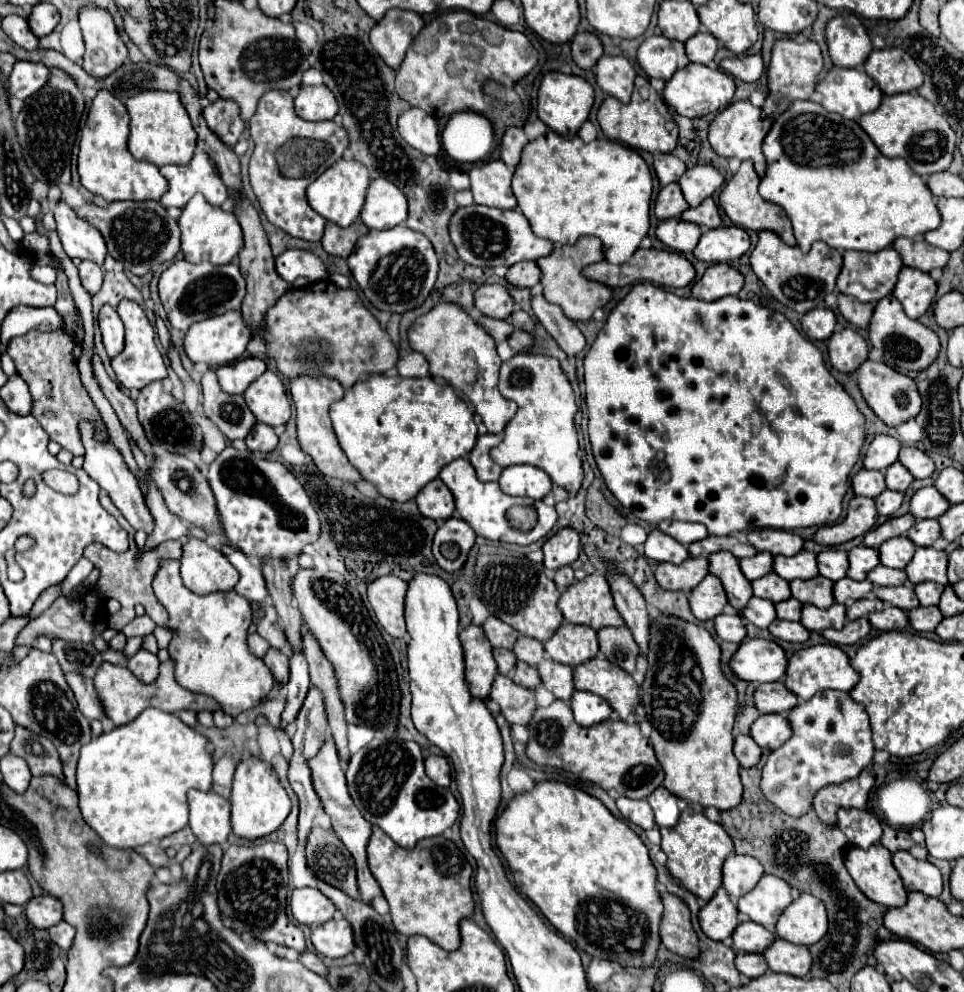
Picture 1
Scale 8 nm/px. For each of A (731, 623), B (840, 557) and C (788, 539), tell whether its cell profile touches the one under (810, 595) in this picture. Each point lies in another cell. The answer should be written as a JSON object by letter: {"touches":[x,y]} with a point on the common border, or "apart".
{"A":"apart","B":{"touches":[826,577]},"C":"apart"}

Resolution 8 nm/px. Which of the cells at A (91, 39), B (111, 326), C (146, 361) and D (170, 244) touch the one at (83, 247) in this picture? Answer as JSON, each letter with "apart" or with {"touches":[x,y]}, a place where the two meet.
{"A":"apart","B":"apart","C":"apart","D":{"touches":[94,226]}}

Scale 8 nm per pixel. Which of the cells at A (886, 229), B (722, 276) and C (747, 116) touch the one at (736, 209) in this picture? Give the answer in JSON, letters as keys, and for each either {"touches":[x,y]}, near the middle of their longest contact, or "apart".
{"A":{"touches":[780,208]},"B":"apart","C":{"touches":[753,167]}}

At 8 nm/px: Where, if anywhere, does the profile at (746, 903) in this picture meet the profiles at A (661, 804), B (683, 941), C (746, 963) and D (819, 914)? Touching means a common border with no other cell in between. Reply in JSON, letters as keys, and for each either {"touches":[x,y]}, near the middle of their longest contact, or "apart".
{"A":"apart","B":"apart","C":"apart","D":{"touches":[783,911]}}

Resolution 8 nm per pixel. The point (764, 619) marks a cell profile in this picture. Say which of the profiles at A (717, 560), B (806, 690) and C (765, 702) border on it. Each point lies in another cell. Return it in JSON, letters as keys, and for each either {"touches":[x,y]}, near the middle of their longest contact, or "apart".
{"A":{"touches":[746,605]},"B":"apart","C":"apart"}

